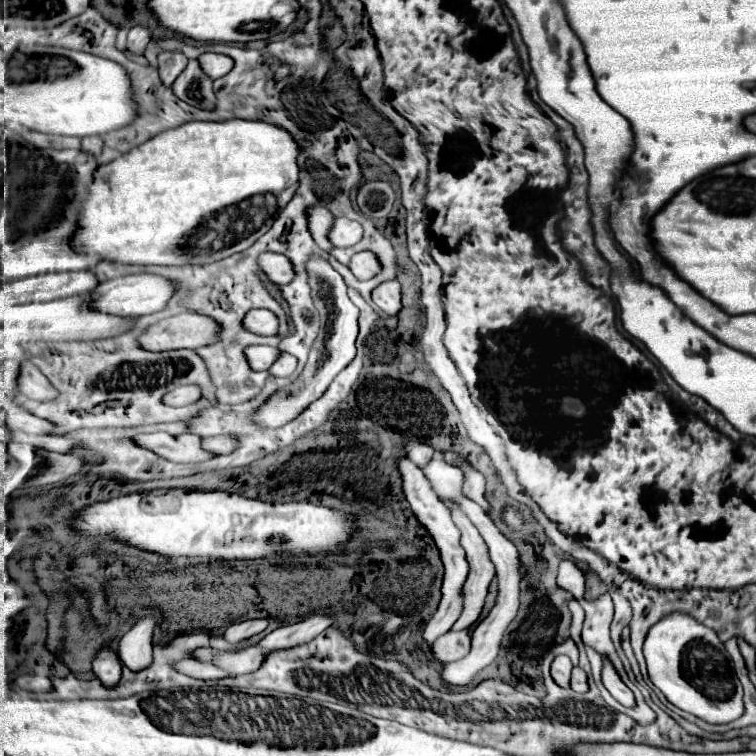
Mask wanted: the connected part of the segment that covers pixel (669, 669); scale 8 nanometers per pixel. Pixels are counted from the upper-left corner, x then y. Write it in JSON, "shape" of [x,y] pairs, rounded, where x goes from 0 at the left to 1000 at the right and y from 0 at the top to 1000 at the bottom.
{"shape":[[[902,808],[878,813],[860,829],[852,848],[852,869],[860,901],[881,925],[902,940],[910,940],[937,956],[966,956],[984,943],[981,903],[966,882],[958,851],[947,835],[923,824]]]}

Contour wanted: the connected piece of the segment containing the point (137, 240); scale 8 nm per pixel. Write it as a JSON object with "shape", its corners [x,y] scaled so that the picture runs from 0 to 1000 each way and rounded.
{"shape":[[[302,157],[302,160],[251,160],[228,173],[217,173],[196,189],[159,205],[143,218],[132,218],[127,226],[127,237],[122,242],[122,253],[116,255],[116,269],[111,269],[111,284],[106,284],[106,311],[101,311],[101,327],[106,332],[127,335],[140,345],[153,348],[183,348],[183,351],[246,351],[246,348],[283,348],[310,335],[328,329],[339,316],[344,316],[362,295],[362,287],[386,266],[394,242],[397,242],[397,221],[394,205],[399,194],[392,189],[389,179],[370,165],[352,160],[325,160],[325,157]]]}

